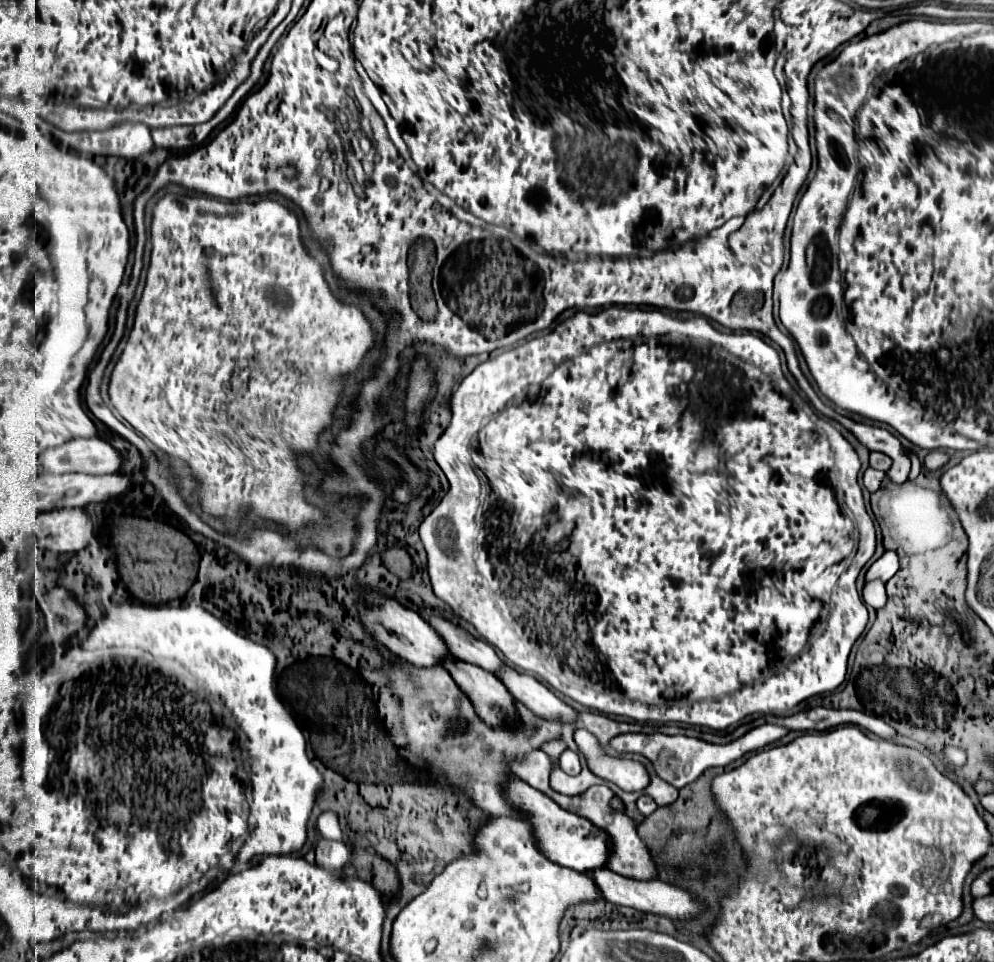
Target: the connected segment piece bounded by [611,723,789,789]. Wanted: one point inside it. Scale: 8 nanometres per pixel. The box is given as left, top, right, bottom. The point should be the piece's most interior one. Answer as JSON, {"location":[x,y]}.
{"location":[679,760]}

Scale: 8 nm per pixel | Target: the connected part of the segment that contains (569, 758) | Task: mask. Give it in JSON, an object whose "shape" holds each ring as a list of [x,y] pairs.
{"shape":[[[567,749],[567,751],[561,755],[559,765],[561,765],[561,769],[563,769],[567,775],[577,775],[577,773],[579,773],[579,757],[577,757],[577,753],[573,753],[573,751]]]}

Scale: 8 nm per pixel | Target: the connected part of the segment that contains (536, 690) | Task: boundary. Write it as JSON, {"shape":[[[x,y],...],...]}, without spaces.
{"shape":[[[501,665],[499,671],[495,671],[495,677],[505,683],[507,691],[511,691],[513,697],[523,701],[535,715],[543,719],[557,719],[557,721],[573,721],[577,711],[569,705],[565,705],[559,697],[555,697],[545,685],[541,685],[535,677],[527,673],[519,673],[509,665]]]}

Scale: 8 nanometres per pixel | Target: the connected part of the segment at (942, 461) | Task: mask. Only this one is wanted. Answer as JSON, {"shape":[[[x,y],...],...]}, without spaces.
{"shape":[[[934,450],[925,457],[923,465],[931,471],[931,473],[937,473],[937,471],[939,471],[943,465],[947,465],[947,463],[949,463],[949,455],[943,453],[941,450]]]}

